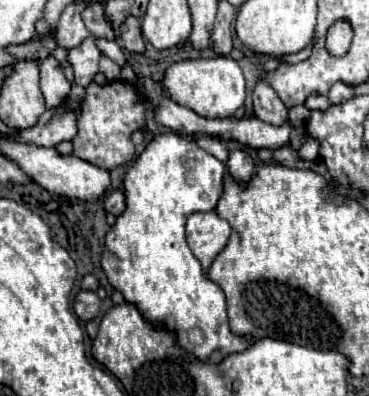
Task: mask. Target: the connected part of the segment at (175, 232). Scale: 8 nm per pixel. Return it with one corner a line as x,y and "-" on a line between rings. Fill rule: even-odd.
176,132
156,134
146,144
144,152
134,160
134,164
124,172
126,210
116,218
116,224
106,234
106,246
100,260
108,282
124,294
126,302
136,304
146,320
154,324
164,324
166,328
174,330
182,348
192,352
198,360
210,364
218,364
224,356
232,352
242,352
254,342
252,336
232,334
226,314
226,296
218,284
208,280
184,234
184,226
190,214
216,208
216,202
222,194
222,178
224,164
202,150
196,142

